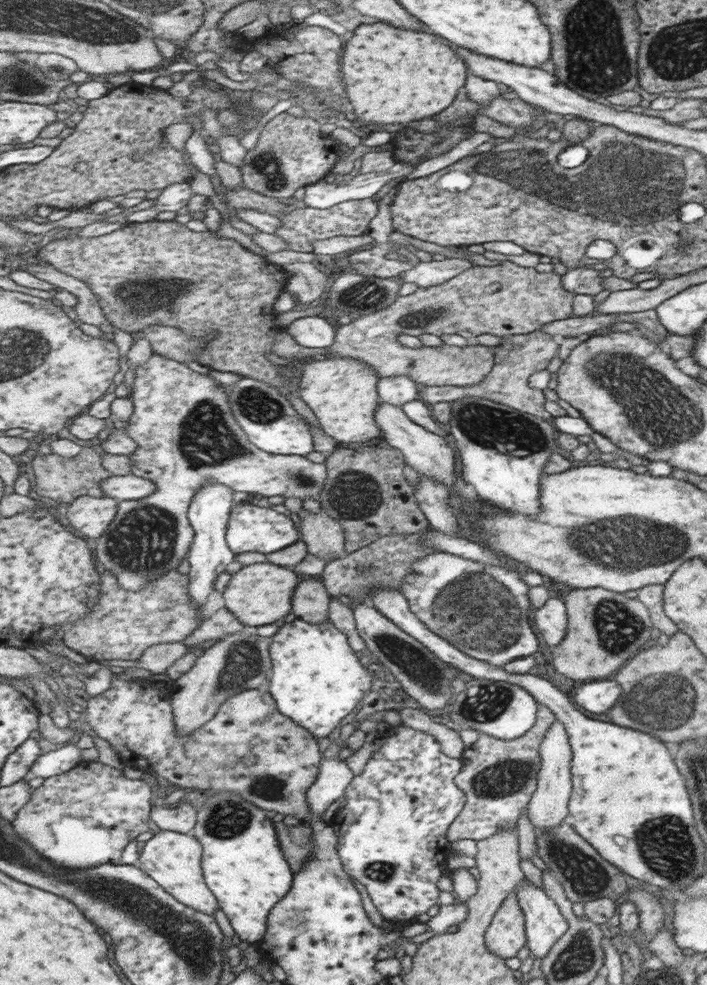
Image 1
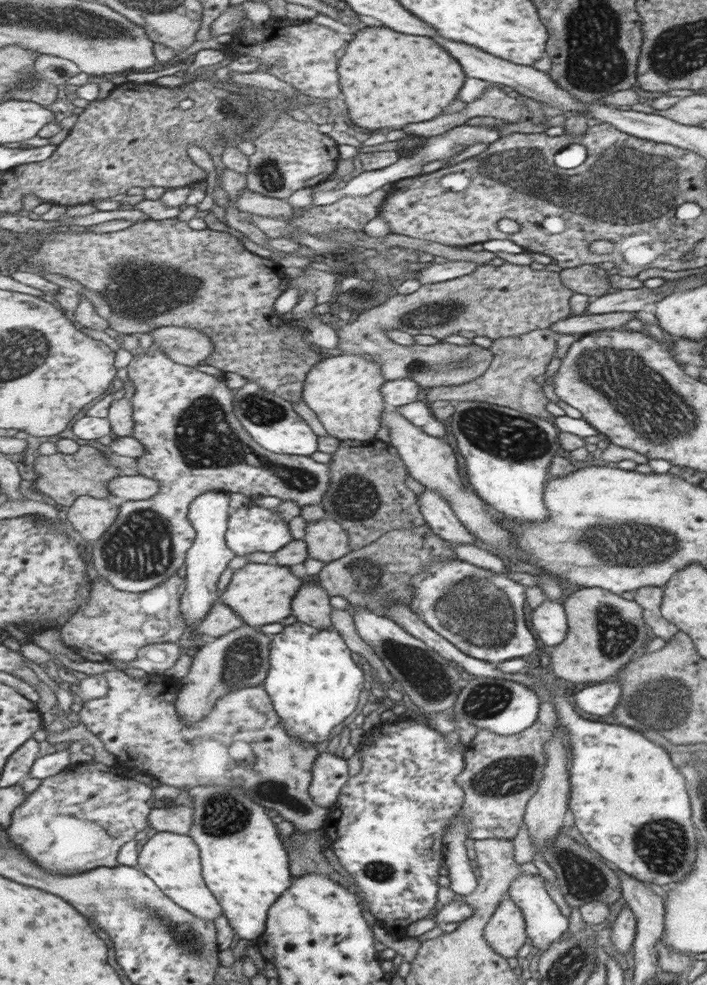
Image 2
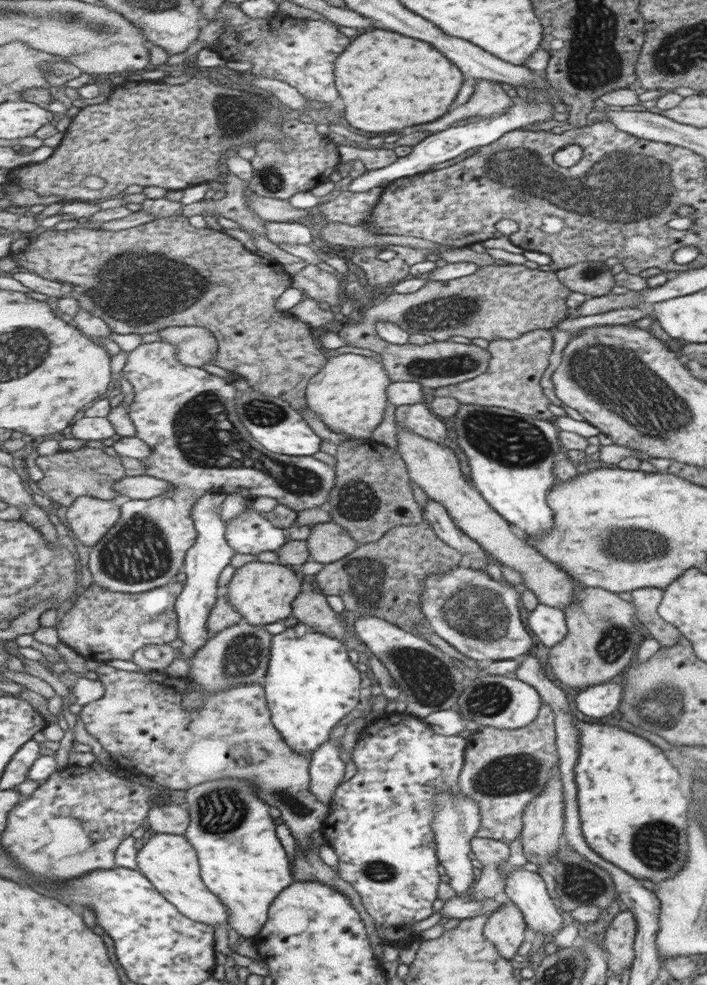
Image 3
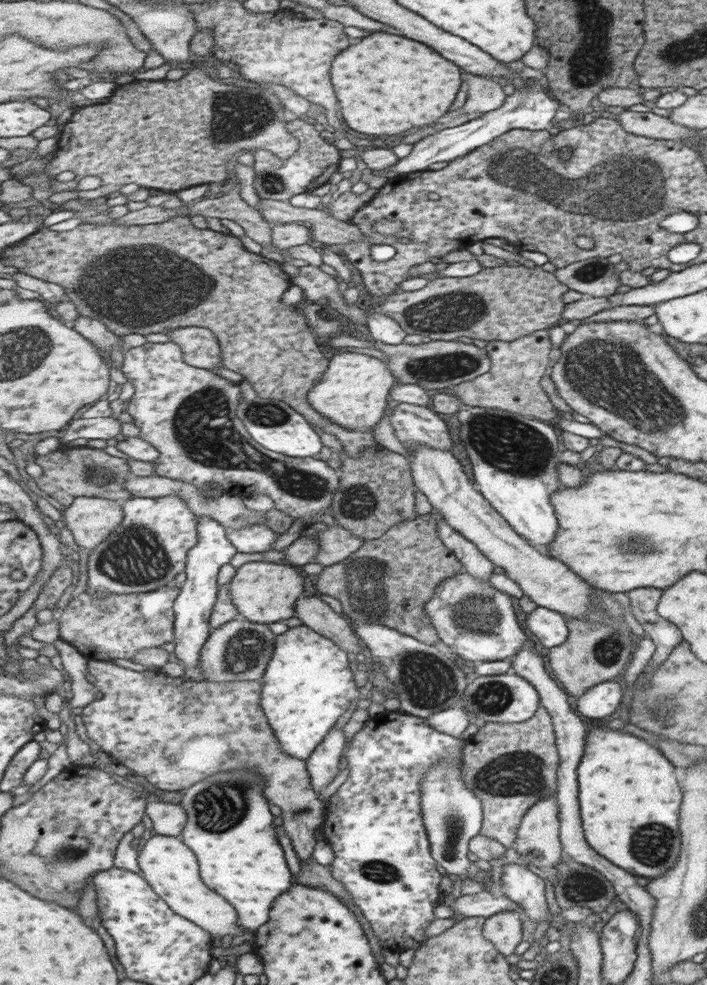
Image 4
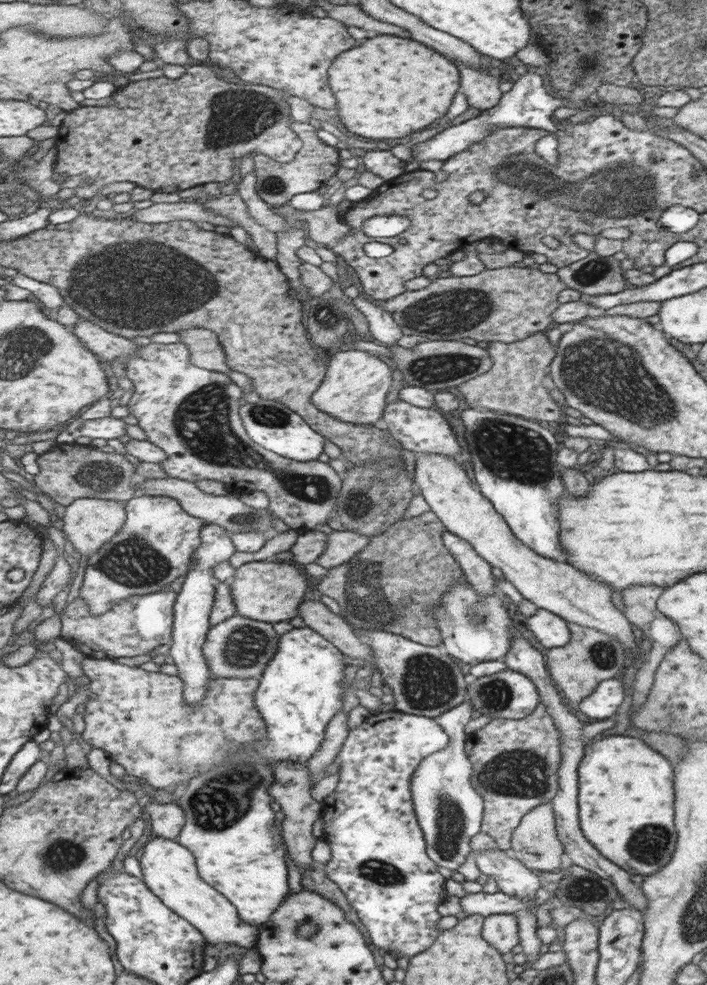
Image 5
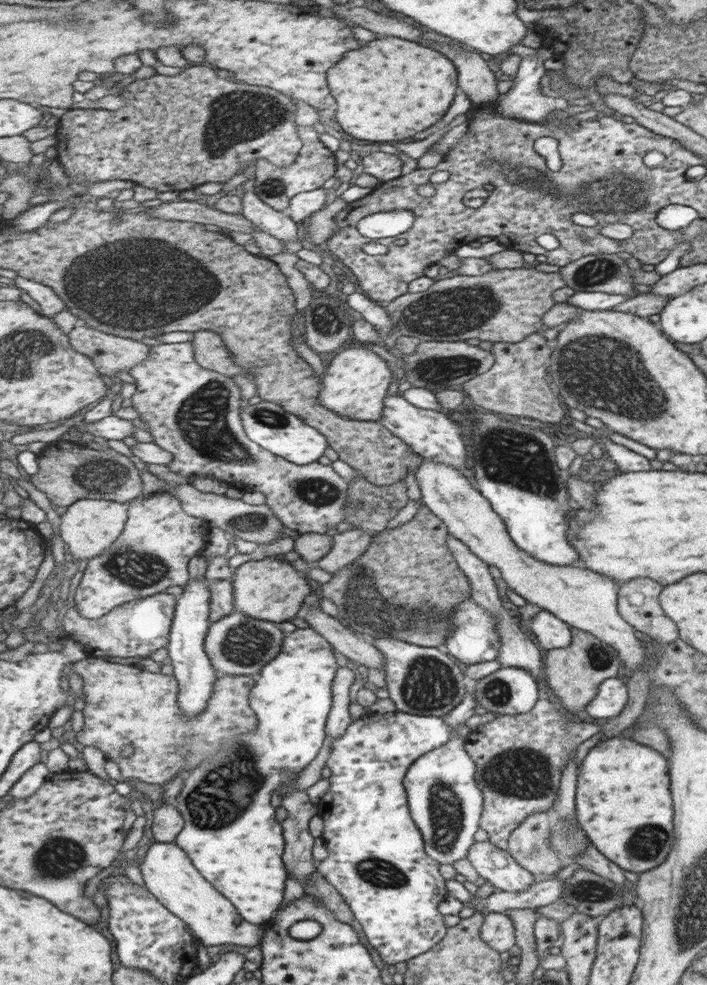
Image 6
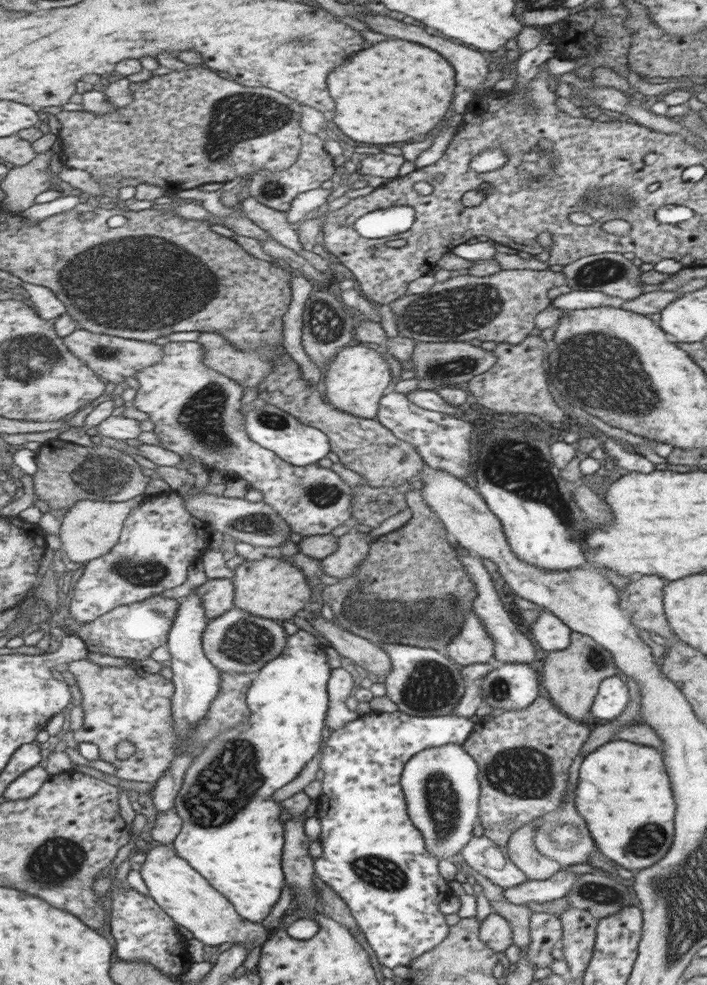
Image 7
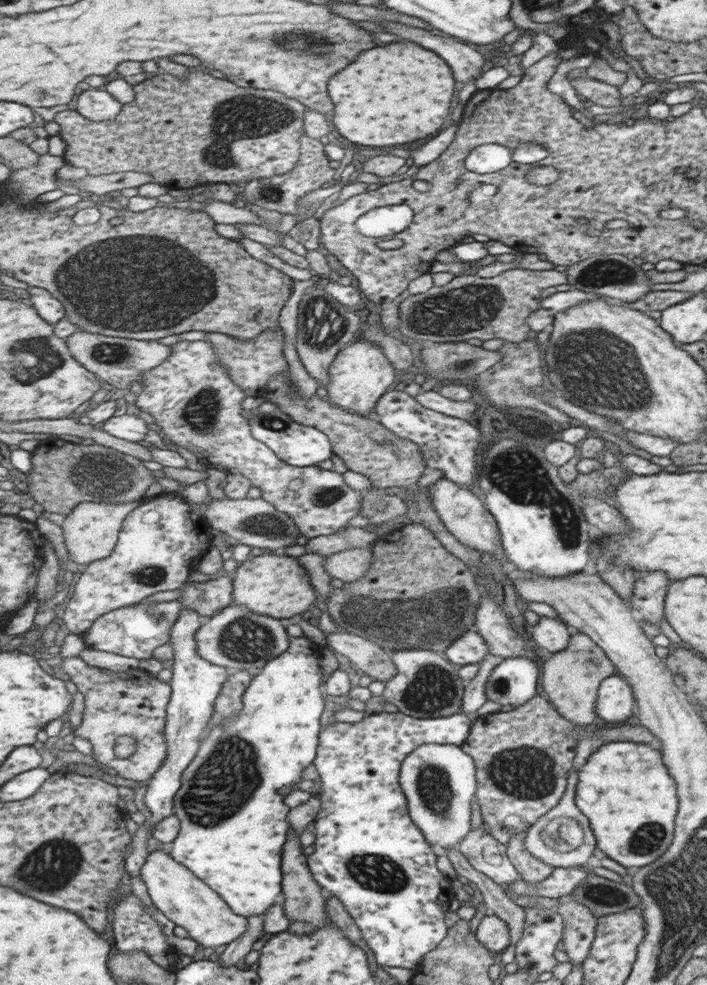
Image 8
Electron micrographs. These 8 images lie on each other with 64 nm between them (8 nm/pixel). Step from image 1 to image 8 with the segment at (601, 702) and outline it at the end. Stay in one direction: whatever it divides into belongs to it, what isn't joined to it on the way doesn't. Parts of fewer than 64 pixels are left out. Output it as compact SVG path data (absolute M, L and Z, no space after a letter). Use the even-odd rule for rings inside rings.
M619 674L608 676L600 682L596 710L603 720L624 723L633 715L633 704L629 684Z

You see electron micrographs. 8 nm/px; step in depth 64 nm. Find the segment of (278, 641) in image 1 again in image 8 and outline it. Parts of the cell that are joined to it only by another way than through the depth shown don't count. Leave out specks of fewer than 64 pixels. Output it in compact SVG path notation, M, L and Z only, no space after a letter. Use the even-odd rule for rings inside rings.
M303 635L293 637L289 650L283 656L269 661L254 673L252 684L244 694L241 713L208 729L209 738L203 740L197 760L193 760L185 770L181 777L182 787L175 795L174 816L181 820L182 826L176 841L172 843L172 858L205 884L213 886L213 890L217 890L217 894L221 894L221 898L225 898L237 914L247 918L263 915L269 906L277 904L275 900L284 888L281 886L281 856L284 856L283 844L287 842L285 834L291 830L287 820L291 808L281 796L281 790L295 786L303 778L305 768L314 764L320 750L321 716L325 703L328 704L319 665L320 655L320 646L309 638ZM211 784L217 784L217 804L213 802Z

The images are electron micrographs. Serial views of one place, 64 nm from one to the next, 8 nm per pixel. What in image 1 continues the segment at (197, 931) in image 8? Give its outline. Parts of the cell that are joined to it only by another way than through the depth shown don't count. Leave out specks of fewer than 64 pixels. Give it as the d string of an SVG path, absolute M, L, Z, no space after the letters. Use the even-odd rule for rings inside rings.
M171 830L160 831L142 845L141 851L140 870L151 875L157 883L161 883L161 886L169 891L169 894L173 894L185 906L191 906L193 910L215 916L215 912L219 910L219 902L213 896L213 892L209 890L209 886L205 884L203 862L201 862L201 858L204 856L204 847L195 836Z

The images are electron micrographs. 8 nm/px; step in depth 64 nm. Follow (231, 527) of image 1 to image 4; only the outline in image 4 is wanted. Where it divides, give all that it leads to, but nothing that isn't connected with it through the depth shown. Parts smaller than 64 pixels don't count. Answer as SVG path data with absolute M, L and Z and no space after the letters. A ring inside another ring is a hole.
M251 524L247 528L229 528L227 530L227 536L232 546L237 547L238 552L267 552L272 549L275 538L279 533L274 532L266 524Z

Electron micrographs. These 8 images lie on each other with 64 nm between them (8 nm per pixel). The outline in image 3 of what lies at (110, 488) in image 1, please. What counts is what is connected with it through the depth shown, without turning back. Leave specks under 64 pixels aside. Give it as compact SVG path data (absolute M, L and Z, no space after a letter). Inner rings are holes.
M134 475L121 478L121 481L116 483L116 488L119 494L128 496L130 499L147 500L169 493L171 483L149 475Z

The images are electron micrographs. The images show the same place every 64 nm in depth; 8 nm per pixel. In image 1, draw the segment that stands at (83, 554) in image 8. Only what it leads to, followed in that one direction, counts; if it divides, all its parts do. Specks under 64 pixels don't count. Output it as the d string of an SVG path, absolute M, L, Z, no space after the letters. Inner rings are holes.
M80 496L69 504L66 516L76 533L98 539L115 520L119 503L113 497Z

